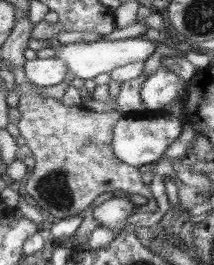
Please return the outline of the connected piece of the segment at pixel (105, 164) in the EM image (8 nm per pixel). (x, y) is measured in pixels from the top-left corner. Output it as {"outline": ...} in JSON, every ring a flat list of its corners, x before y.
{"outline":[[23,88,18,101,22,114,17,126,35,160,25,182,27,196,33,196,42,211,65,219,85,211,103,193,139,194,153,199,149,185,143,182,139,167,120,162,111,148,113,129,122,113,95,112,83,106,69,106,59,99,43,97,32,88]]}

